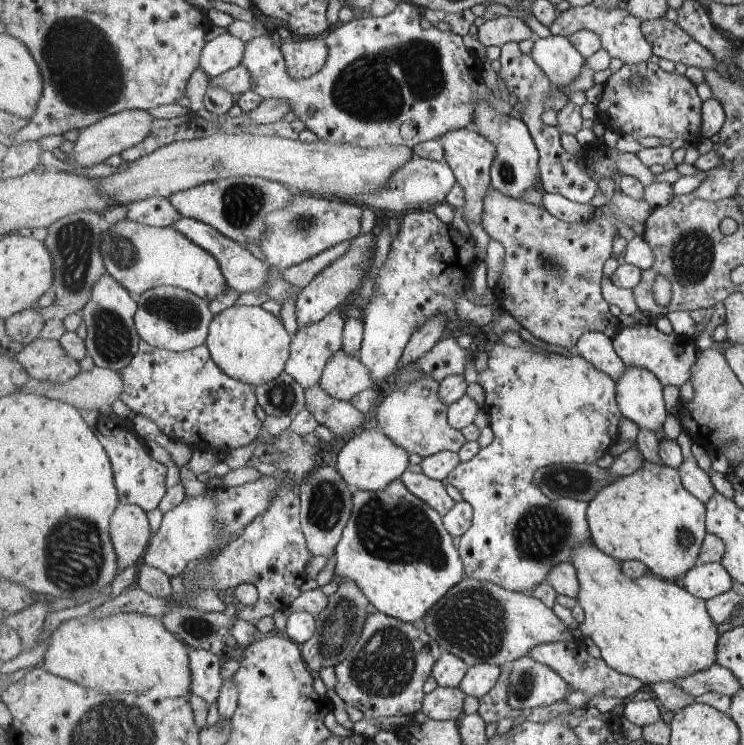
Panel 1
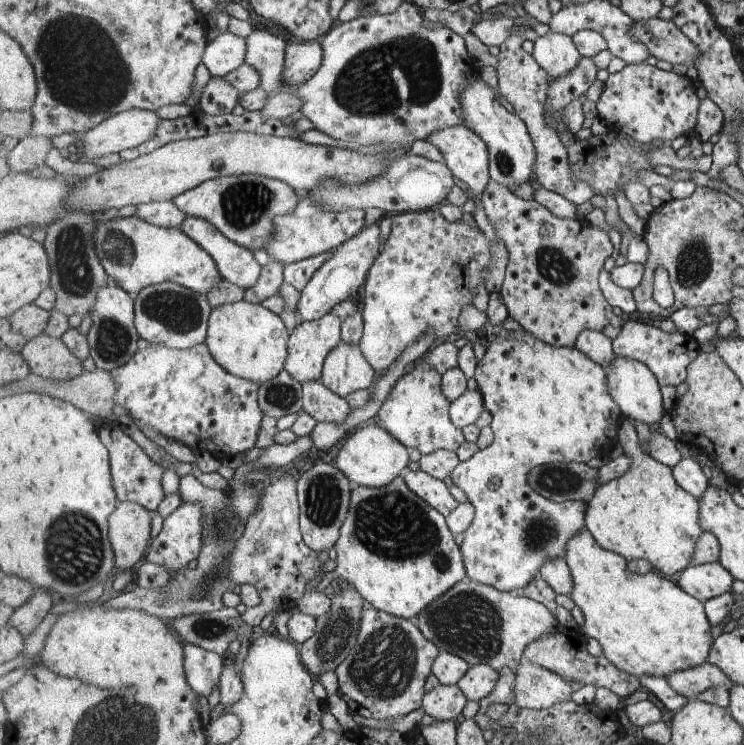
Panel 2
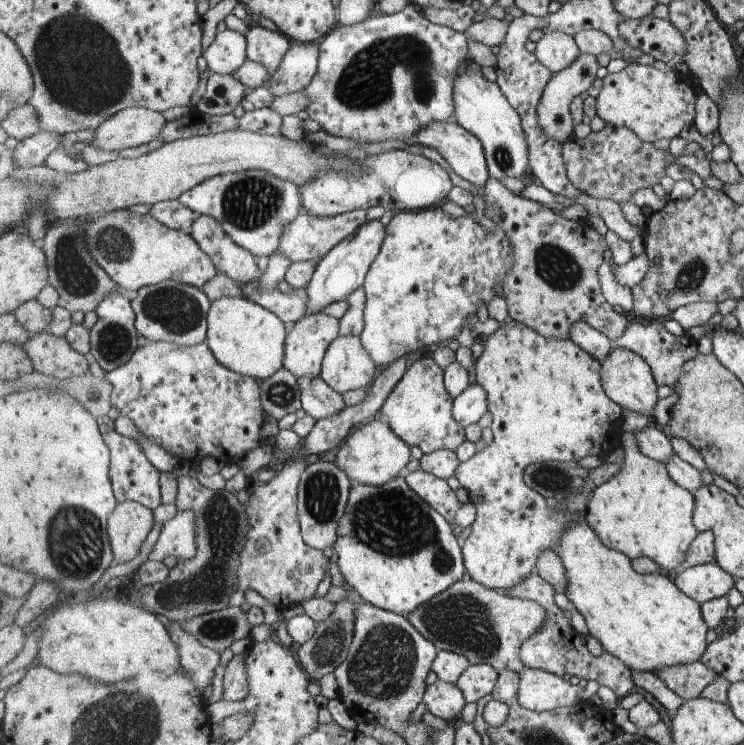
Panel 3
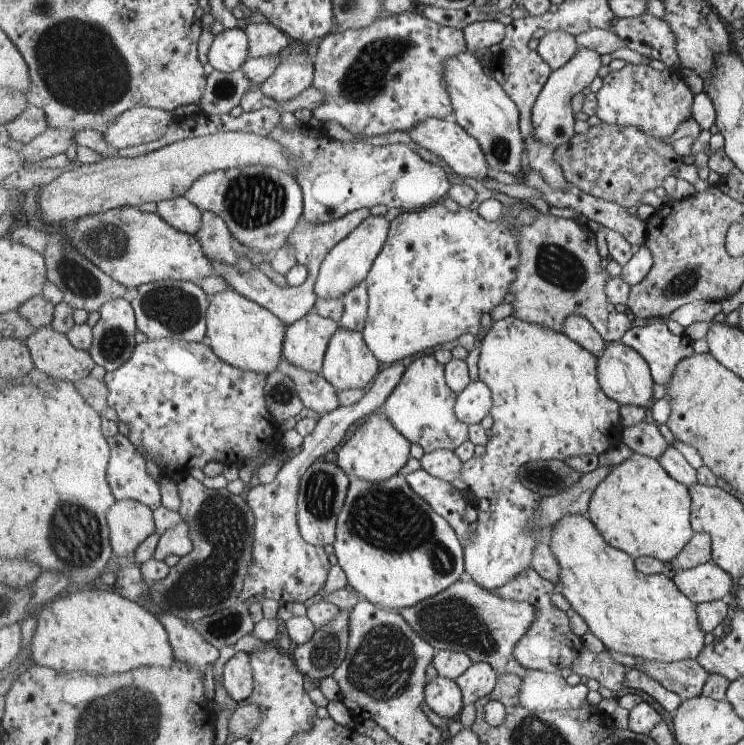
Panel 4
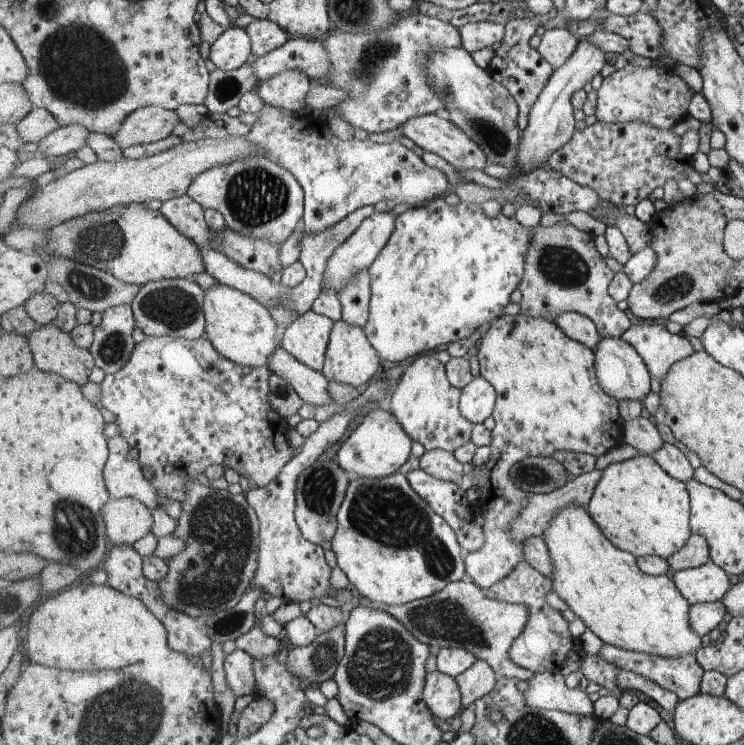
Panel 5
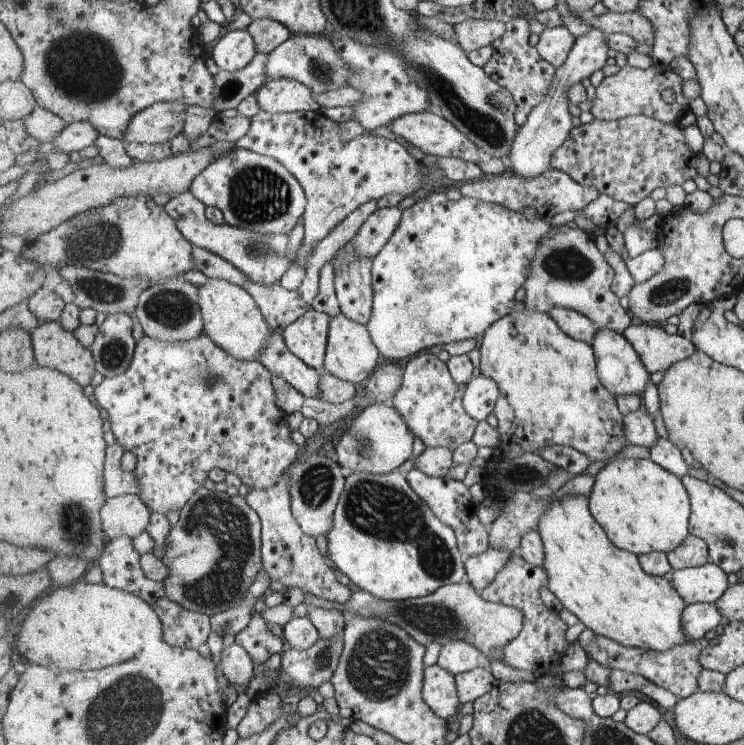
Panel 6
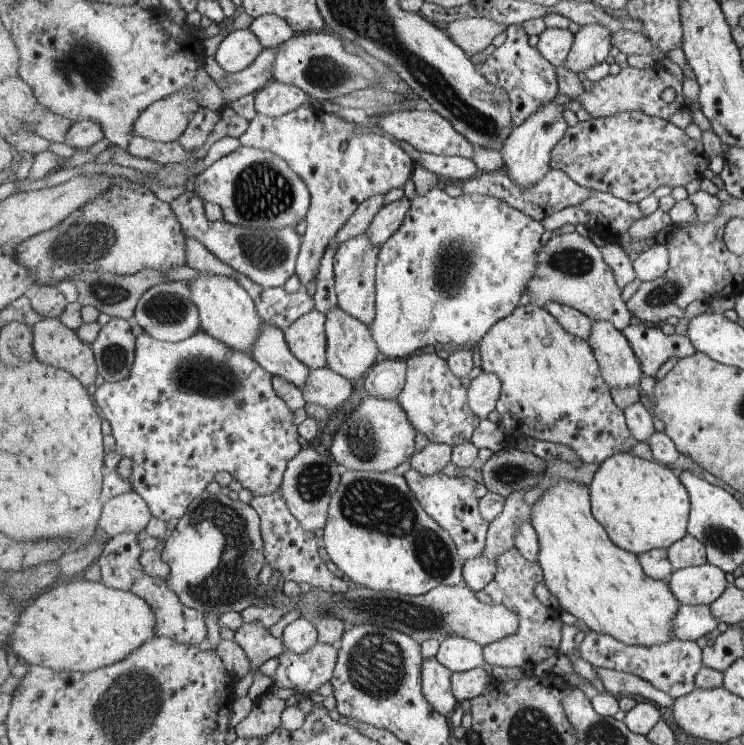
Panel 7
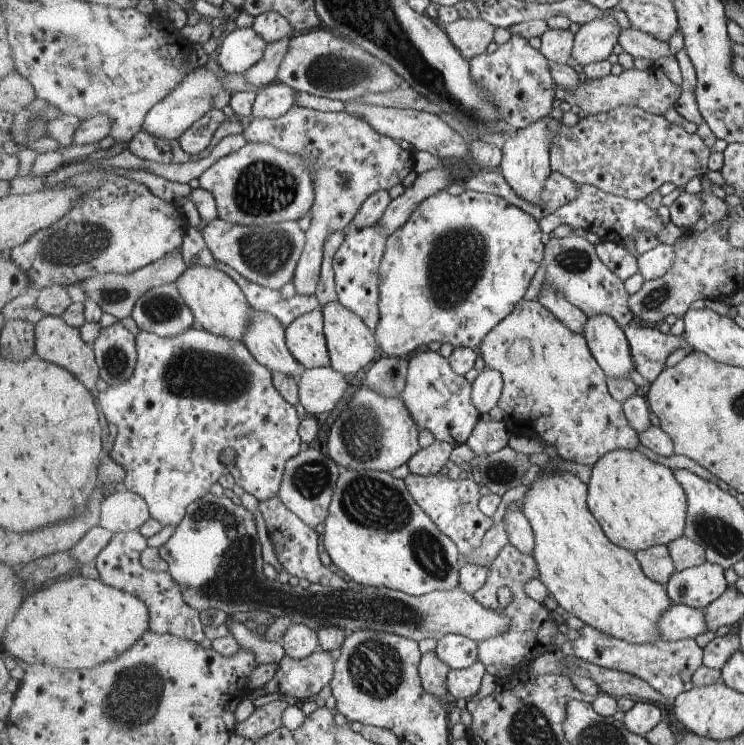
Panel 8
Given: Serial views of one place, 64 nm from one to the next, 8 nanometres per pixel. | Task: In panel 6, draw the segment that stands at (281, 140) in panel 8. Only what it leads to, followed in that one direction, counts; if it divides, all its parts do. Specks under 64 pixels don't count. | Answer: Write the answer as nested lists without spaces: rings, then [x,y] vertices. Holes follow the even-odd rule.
[[[261,111],[252,118],[249,132],[235,144],[279,160],[306,189],[309,204],[302,218],[306,235],[296,261],[305,270],[307,258],[315,246],[364,204],[381,200],[389,194],[400,194],[407,198],[423,190],[430,193],[438,185],[438,181],[432,185],[425,180],[419,158],[401,142],[370,133],[343,142],[339,123],[326,118],[319,111],[281,114]]]

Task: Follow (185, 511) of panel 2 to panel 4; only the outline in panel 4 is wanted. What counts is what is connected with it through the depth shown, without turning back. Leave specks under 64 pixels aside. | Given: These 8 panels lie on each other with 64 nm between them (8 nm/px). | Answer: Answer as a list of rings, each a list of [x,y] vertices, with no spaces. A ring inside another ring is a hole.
[[[181,519],[175,528],[167,530],[163,536],[160,536],[153,557],[163,561],[167,556],[187,556],[193,552],[191,536],[189,536],[189,524],[187,520]]]

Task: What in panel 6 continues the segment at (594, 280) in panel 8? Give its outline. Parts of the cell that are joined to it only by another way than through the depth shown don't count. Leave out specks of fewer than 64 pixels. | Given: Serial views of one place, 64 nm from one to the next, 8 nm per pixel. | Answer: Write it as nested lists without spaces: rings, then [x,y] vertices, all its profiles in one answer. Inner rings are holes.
[[[574,225],[570,227],[568,232],[562,230],[561,227],[551,229],[551,232],[541,239],[537,256],[531,264],[531,274],[523,287],[522,296],[525,307],[545,313],[550,313],[557,306],[571,308],[594,320],[598,330],[609,328],[609,330],[624,334],[627,328],[633,324],[633,320],[627,314],[627,309],[619,304],[619,296],[614,292],[615,269],[607,262],[606,256],[601,253],[601,250],[595,246],[595,238],[591,233],[585,232]]]

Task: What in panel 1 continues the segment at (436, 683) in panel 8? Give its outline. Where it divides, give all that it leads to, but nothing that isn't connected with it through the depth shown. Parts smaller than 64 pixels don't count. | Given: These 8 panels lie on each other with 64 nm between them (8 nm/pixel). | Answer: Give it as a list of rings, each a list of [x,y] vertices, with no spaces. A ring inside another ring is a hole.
[[[439,686],[426,696],[422,711],[429,719],[437,721],[459,720],[459,716],[465,714],[466,696],[459,686]]]

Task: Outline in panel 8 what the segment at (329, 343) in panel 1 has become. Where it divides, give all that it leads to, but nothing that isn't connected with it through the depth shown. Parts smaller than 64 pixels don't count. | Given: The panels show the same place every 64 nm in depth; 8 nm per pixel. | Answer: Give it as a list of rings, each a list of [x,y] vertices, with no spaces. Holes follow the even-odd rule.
[[[321,308],[299,316],[286,327],[286,343],[293,358],[307,369],[329,367],[331,364]]]

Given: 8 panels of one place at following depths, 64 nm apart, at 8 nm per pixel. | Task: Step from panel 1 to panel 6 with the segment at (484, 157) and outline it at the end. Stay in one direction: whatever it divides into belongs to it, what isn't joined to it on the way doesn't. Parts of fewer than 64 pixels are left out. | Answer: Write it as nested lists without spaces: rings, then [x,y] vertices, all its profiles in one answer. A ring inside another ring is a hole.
[[[415,112],[397,118],[395,122],[391,122],[387,128],[393,134],[401,136],[422,154],[431,154],[434,156],[445,156],[449,158],[460,158],[467,162],[481,164],[481,156],[479,156],[480,148],[468,136],[465,136],[450,120],[443,115],[433,114],[433,112]]]

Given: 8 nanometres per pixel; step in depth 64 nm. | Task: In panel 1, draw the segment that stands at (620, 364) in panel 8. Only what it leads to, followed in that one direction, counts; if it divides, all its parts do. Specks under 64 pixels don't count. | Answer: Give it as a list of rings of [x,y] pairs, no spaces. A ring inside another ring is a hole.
[[[626,366],[626,374],[618,382],[618,402],[622,409],[622,414],[633,420],[643,431],[651,433],[663,431],[663,426],[667,422],[667,412],[665,400],[663,400],[663,387],[659,378],[652,371]]]

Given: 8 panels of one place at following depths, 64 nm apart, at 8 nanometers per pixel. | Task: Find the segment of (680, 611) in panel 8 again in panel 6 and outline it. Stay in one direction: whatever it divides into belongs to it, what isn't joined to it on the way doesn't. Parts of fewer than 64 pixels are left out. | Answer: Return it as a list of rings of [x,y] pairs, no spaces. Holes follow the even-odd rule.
[[[715,603],[688,605],[683,612],[683,630],[693,642],[696,642],[720,631],[721,620],[723,620],[723,616]]]

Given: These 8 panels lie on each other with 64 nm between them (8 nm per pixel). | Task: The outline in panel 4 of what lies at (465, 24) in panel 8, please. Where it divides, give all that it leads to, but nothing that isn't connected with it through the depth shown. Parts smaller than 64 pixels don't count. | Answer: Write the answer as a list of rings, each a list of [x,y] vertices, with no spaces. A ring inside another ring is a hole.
[[[485,20],[476,22],[464,28],[465,40],[469,52],[487,50],[495,44],[501,44],[505,38],[505,25],[501,21]]]

